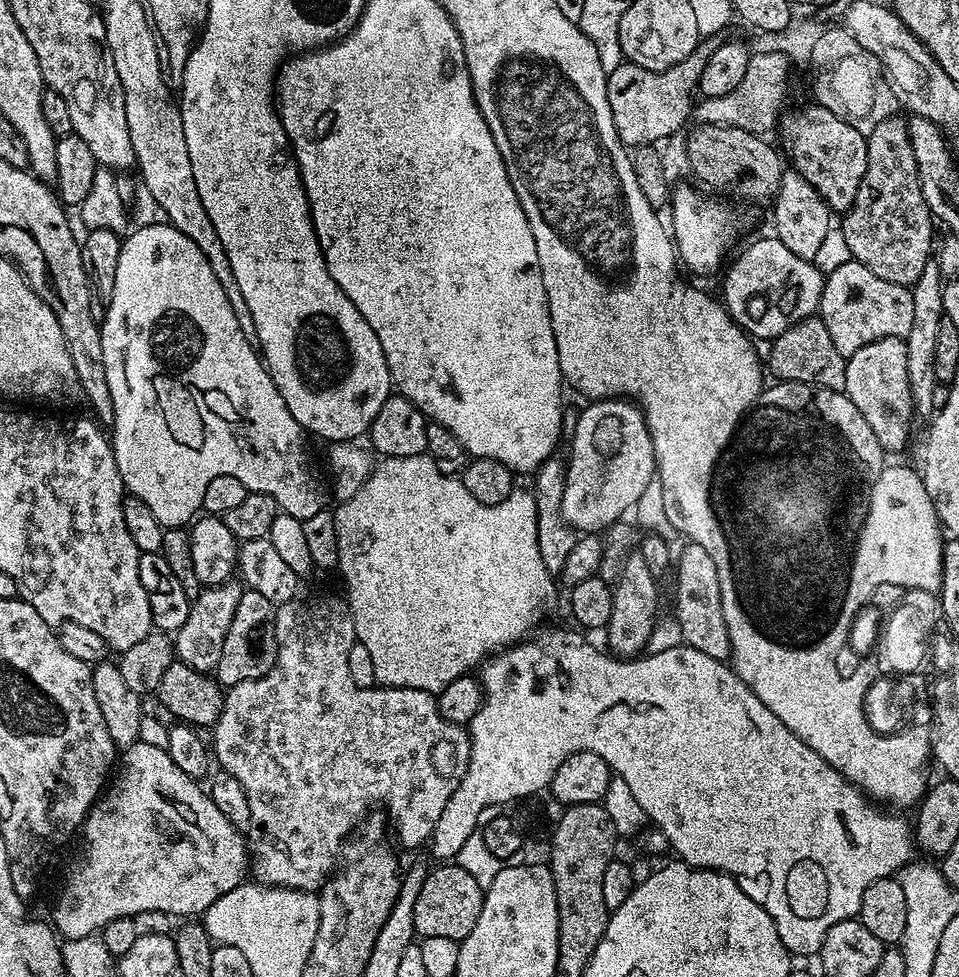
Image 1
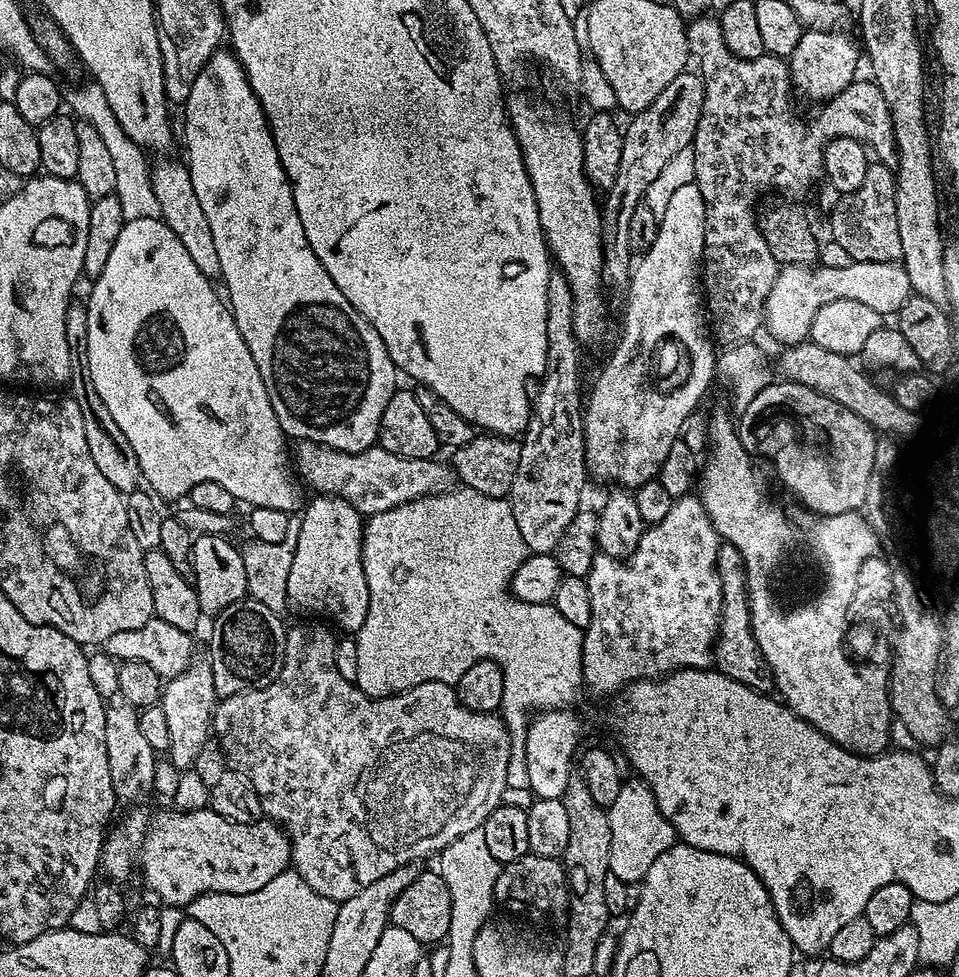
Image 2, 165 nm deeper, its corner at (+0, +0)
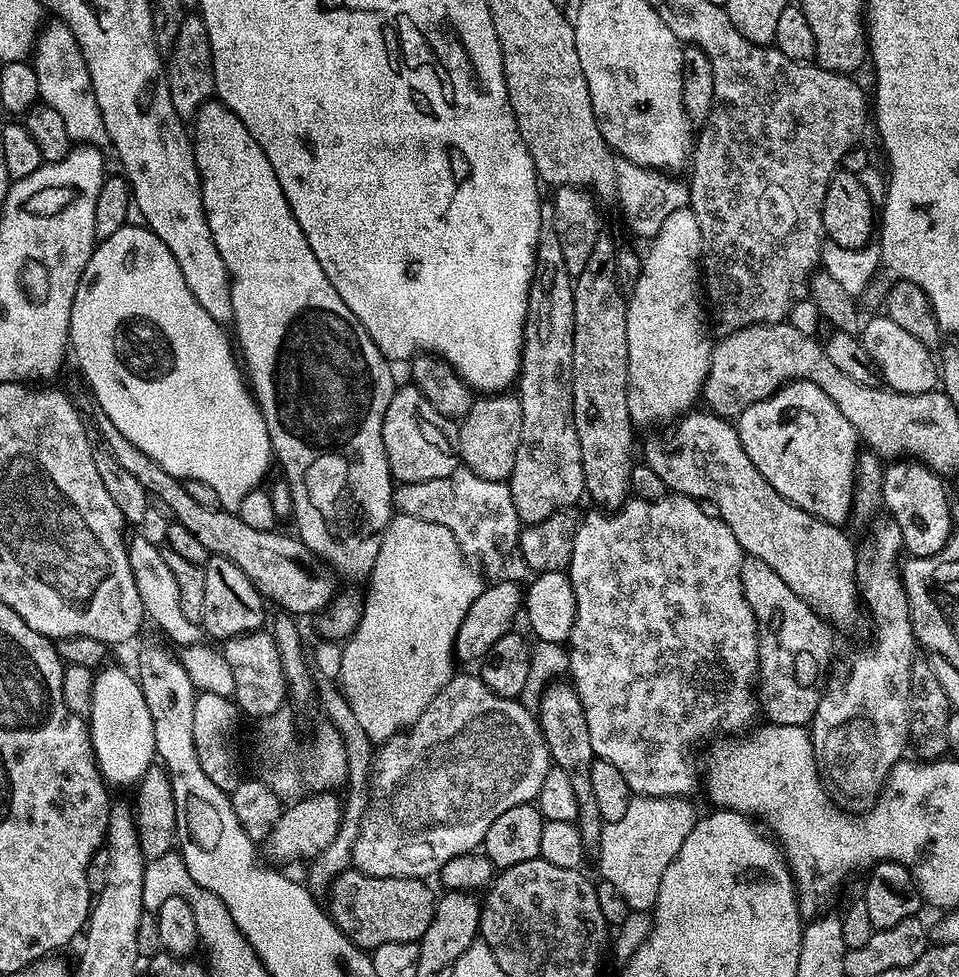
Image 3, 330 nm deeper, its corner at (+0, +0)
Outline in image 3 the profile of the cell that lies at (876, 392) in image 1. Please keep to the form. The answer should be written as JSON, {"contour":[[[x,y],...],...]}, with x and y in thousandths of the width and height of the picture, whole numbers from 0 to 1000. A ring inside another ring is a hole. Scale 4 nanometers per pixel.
{"contour":[[[917,322],[909,323],[906,328],[904,324],[895,343],[921,392],[931,401],[959,403],[973,400],[978,393],[978,368],[973,357],[967,356],[965,352],[957,350],[957,346],[952,346],[948,340],[941,338],[941,334],[936,334],[936,330],[932,330],[926,322]]]}

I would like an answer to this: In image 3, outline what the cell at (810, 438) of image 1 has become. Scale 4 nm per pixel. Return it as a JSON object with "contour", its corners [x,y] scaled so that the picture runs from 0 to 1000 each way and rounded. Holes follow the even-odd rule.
{"contour":[[[824,389],[818,392],[799,408],[781,414],[780,419],[772,423],[765,437],[772,444],[778,465],[782,465],[782,473],[790,477],[795,489],[799,489],[815,510],[867,536],[879,537],[887,529],[895,447],[891,436],[882,432],[878,420],[874,420],[849,391]]]}

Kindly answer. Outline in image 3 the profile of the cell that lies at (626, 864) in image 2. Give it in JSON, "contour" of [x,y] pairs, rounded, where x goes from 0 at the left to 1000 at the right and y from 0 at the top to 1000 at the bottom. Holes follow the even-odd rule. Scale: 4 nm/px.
{"contour":[[[662,814],[650,836],[627,846],[625,896],[650,917],[656,932],[676,933],[683,928],[690,895],[726,844],[728,831],[719,822],[716,816]]]}

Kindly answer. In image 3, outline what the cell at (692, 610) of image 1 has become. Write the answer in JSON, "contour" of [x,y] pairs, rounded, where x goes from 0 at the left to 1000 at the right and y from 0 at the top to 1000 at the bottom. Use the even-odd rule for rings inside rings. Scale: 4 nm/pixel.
{"contour":[[[777,568],[772,591],[792,649],[791,728],[807,741],[830,746],[846,742],[857,711],[855,695],[868,676],[869,640],[828,608],[795,571]]]}

